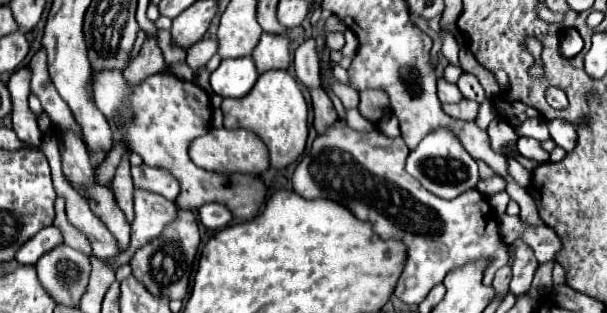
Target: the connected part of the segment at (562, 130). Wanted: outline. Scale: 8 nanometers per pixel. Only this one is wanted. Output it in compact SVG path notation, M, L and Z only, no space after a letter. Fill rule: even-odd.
M549 120L549 134L557 138L557 146L563 150L573 150L577 142L577 128L567 120Z

